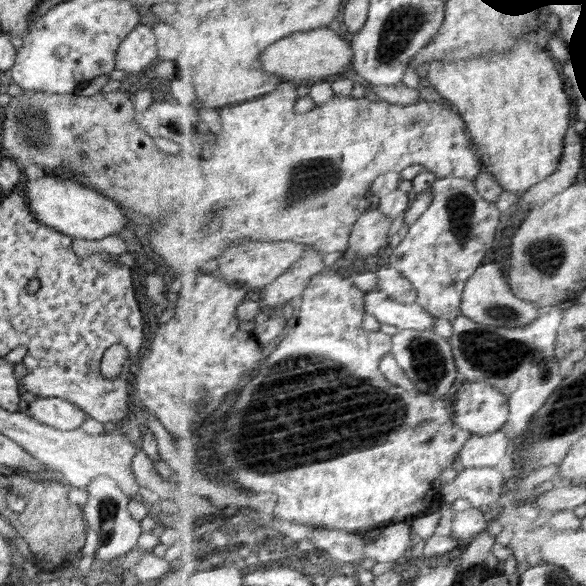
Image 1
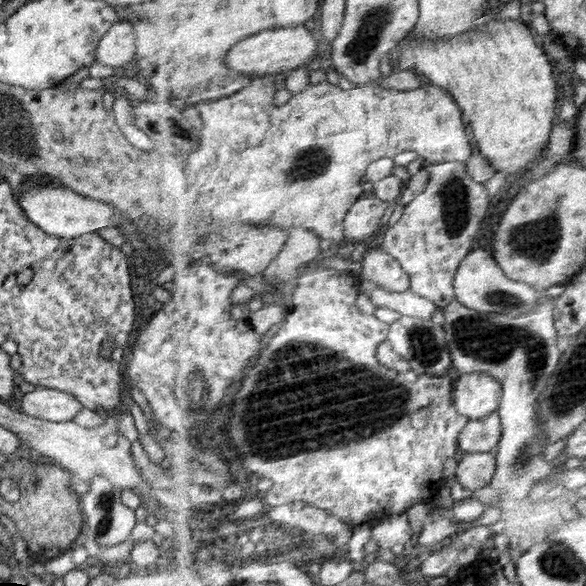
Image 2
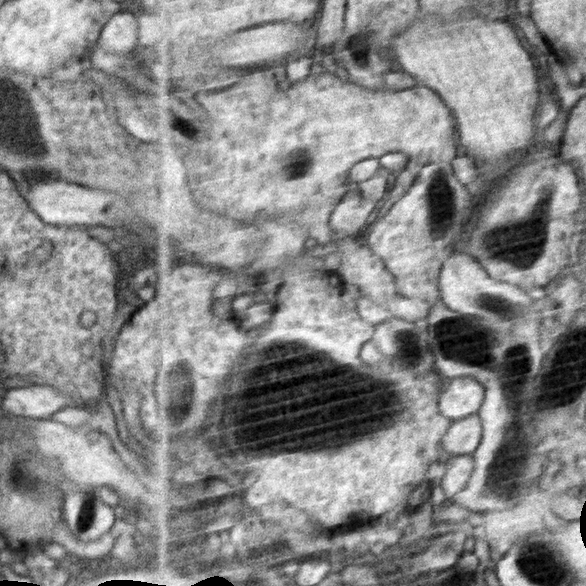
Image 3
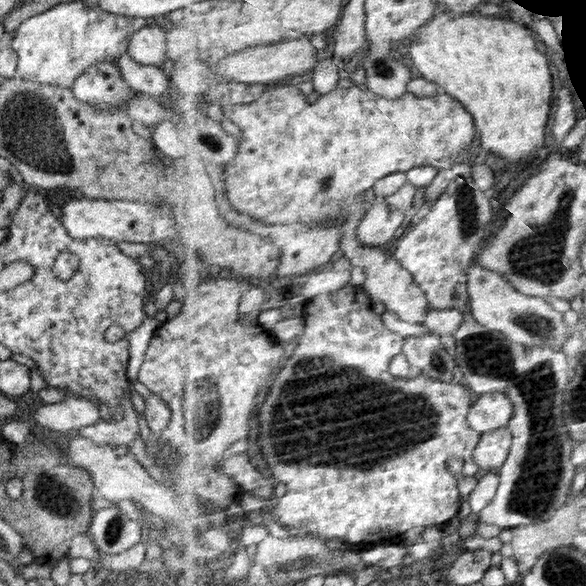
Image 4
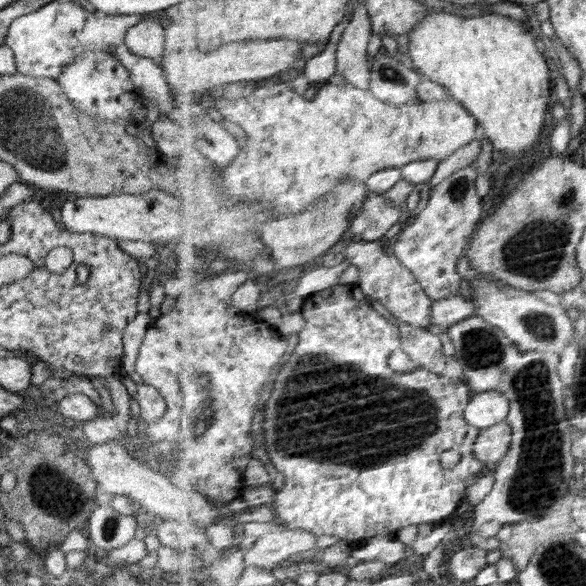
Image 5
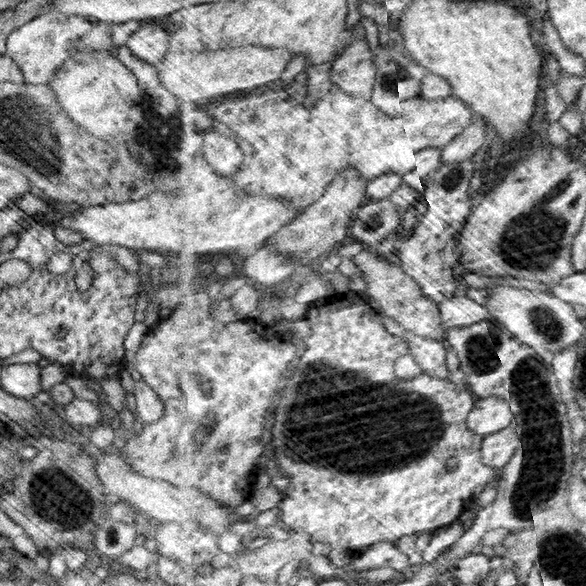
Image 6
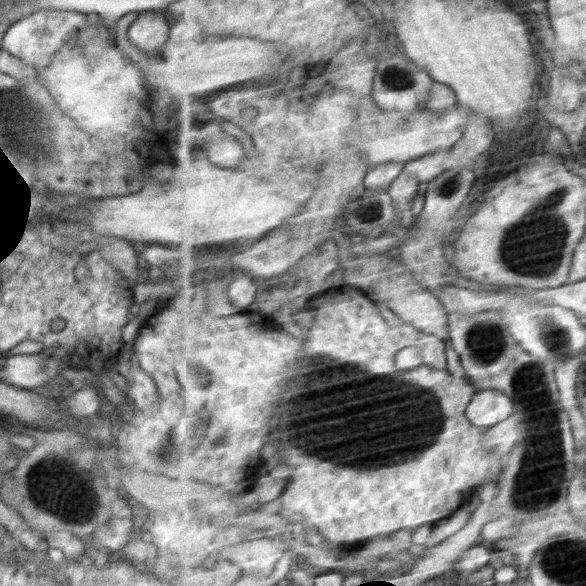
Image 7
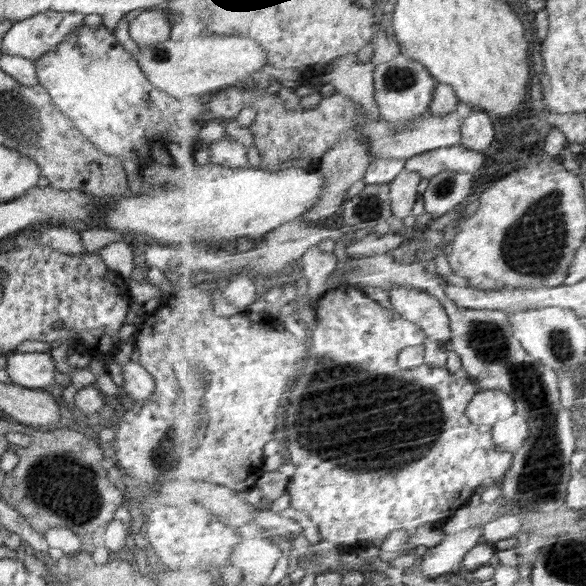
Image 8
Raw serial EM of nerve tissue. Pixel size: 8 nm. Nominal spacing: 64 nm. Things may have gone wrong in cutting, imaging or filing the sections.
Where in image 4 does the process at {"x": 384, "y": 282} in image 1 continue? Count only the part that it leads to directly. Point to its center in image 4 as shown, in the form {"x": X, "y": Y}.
{"x": 299, "y": 163}

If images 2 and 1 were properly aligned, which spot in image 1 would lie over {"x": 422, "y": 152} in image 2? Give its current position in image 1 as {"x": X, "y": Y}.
{"x": 431, "y": 165}

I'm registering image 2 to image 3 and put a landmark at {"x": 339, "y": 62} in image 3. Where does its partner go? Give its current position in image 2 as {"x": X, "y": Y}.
{"x": 339, "y": 68}

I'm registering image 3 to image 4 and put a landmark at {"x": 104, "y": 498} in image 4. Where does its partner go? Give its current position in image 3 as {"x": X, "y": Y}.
{"x": 77, "y": 483}

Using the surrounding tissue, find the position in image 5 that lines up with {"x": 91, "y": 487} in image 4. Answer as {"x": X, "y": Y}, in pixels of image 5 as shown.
{"x": 87, "y": 483}

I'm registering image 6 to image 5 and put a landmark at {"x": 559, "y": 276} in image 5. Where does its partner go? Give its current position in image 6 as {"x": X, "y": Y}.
{"x": 557, "y": 269}

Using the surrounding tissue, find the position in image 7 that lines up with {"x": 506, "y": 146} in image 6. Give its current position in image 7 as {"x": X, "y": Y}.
{"x": 508, "y": 153}

